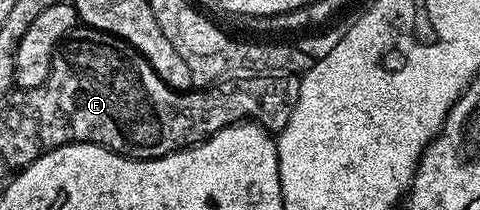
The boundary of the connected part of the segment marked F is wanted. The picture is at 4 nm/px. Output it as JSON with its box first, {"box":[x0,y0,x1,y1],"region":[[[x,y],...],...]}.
{"box":[23,28,300,158],"region":[[[84,28],[71,40],[60,43],[52,57],[46,81],[38,88],[23,91],[23,94],[28,98],[42,98],[42,104],[48,102],[48,106],[50,98],[52,106],[56,98],[56,126],[48,126],[48,136],[42,144],[49,148],[44,148],[44,154],[60,146],[69,146],[72,142],[93,142],[95,146],[105,146],[126,158],[161,158],[205,142],[222,128],[233,126],[236,122],[249,121],[269,132],[282,131],[290,120],[294,104],[298,104],[299,91],[300,78],[294,74],[265,74],[258,78],[229,80],[207,88],[192,88],[187,92],[171,90],[134,47],[122,44],[112,34]]]}

